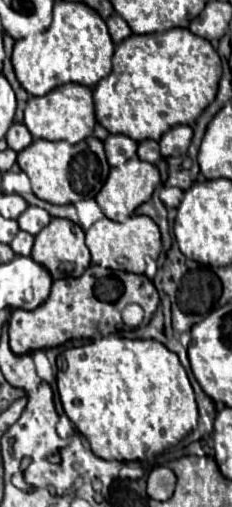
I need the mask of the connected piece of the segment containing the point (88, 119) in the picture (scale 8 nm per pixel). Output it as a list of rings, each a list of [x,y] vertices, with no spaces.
[[[65,83],[49,91],[45,97],[29,97],[25,107],[25,125],[35,139],[79,143],[81,139],[93,133],[93,125],[95,125],[91,89],[79,83]]]

